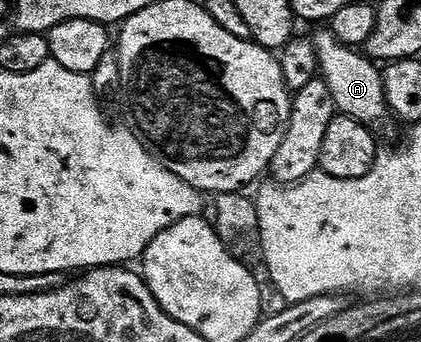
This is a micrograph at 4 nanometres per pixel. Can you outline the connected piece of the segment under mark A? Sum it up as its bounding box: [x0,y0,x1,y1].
[313,27,389,127]

